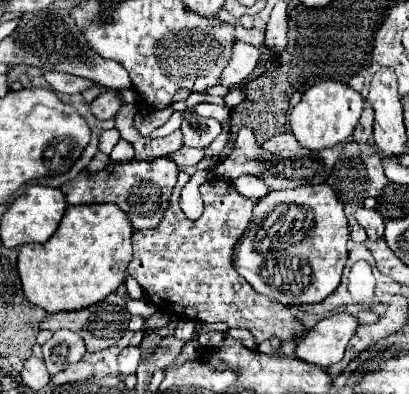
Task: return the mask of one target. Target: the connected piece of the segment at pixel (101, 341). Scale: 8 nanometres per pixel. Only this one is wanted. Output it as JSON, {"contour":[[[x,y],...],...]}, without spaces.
{"contour":[[[109,294],[103,302],[97,302],[85,310],[79,310],[79,312],[59,312],[59,314],[49,314],[47,320],[41,322],[41,328],[43,330],[51,330],[51,332],[57,332],[61,328],[67,328],[67,330],[73,330],[77,332],[85,344],[89,346],[89,352],[99,352],[103,348],[109,348],[113,344],[117,344],[123,334],[127,332],[127,324],[129,324],[129,318],[131,314],[127,312],[127,306],[125,306],[125,298],[119,296],[119,294]]]}

